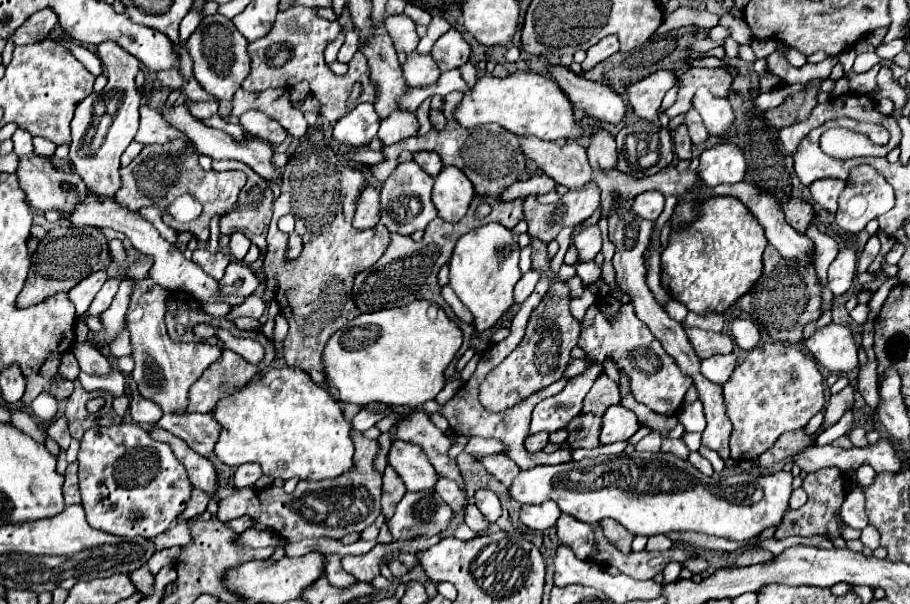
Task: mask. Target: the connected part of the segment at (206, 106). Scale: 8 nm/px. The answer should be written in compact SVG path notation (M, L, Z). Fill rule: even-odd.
M190 102L188 108L190 108L192 114L194 114L196 118L200 118L200 120L210 118L212 114L218 112L218 104L216 104L216 102Z

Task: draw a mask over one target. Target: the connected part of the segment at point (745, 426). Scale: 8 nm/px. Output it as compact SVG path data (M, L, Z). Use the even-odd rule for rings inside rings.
M758 344L724 384L726 414L734 424L730 456L734 460L754 460L766 452L776 438L788 430L804 428L824 406L824 378L818 364L808 354L790 344ZM758 360L766 360L766 366Z

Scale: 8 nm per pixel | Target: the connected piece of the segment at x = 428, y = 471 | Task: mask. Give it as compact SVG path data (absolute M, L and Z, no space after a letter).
M402 440L392 442L392 448L388 452L388 462L404 480L410 492L434 490L440 478L434 466L428 462L426 454L420 450L420 446L414 446Z

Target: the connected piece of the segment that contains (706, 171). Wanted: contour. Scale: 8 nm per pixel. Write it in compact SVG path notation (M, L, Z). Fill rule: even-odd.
M718 144L700 154L700 166L696 170L698 180L708 188L718 184L736 184L744 178L746 162L736 144Z

